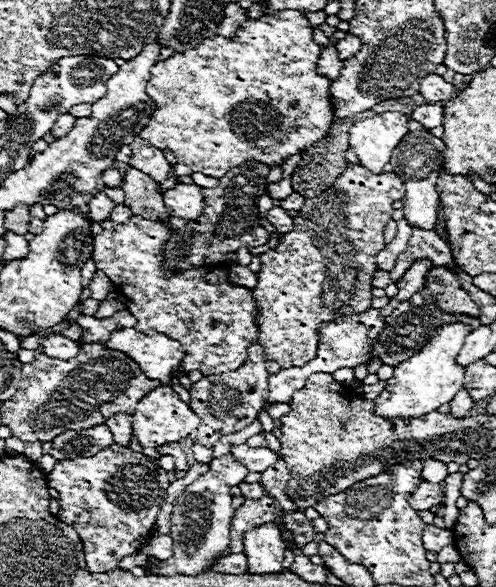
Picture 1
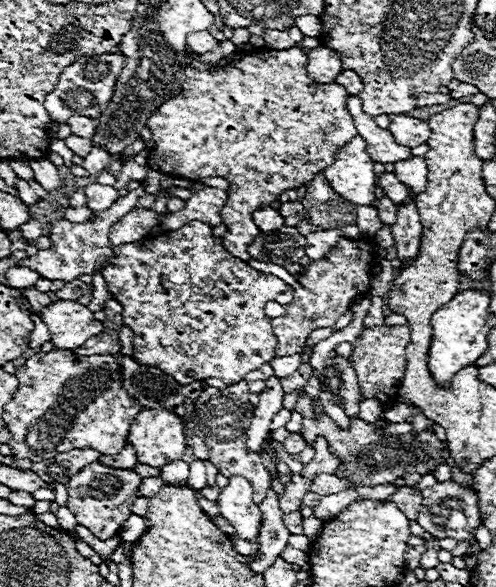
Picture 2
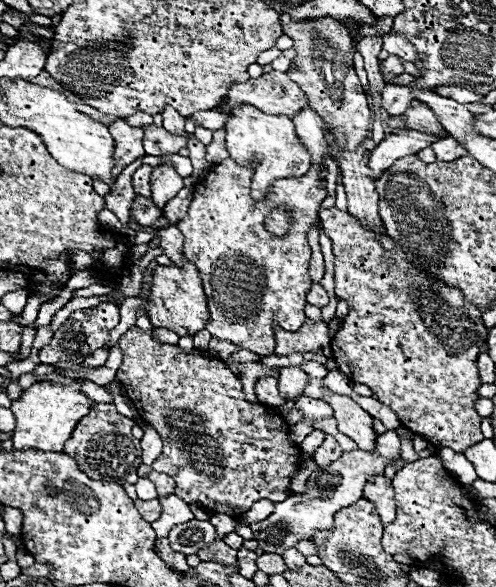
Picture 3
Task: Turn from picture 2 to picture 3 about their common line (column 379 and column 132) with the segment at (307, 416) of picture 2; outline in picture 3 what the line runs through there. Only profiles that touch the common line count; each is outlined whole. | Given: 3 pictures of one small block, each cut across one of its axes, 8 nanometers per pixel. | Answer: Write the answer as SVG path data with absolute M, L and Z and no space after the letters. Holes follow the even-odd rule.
M92 404L92 410L86 418L78 422L72 436L64 444L64 454L72 456L78 468L90 476L92 480L106 480L120 486L134 484L138 480L136 470L142 464L142 450L140 440L132 436L134 422L120 412L116 412L114 404Z

